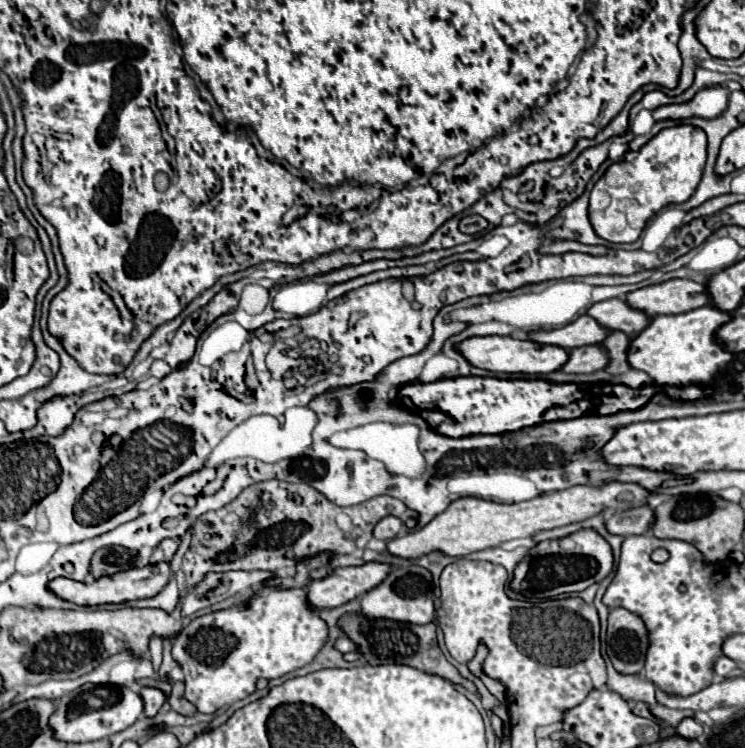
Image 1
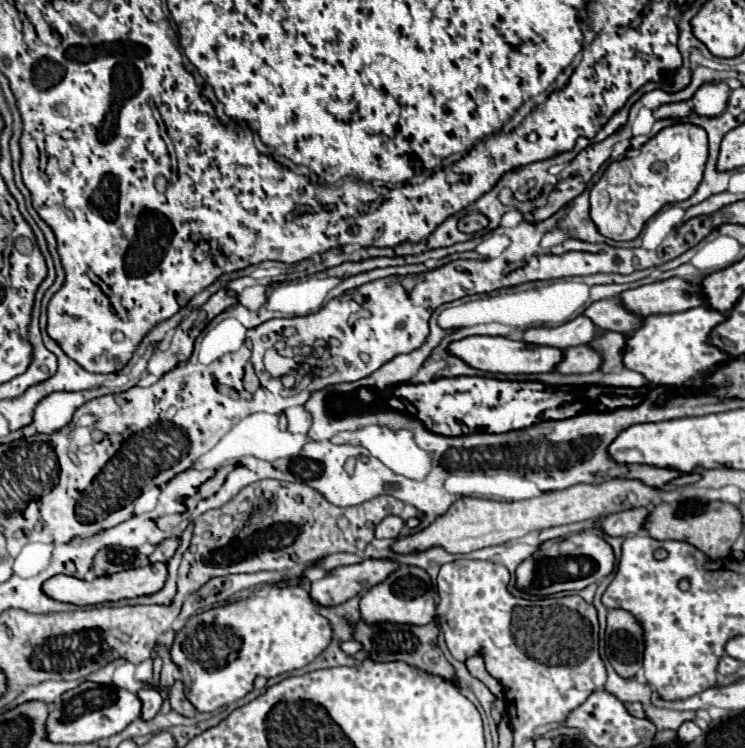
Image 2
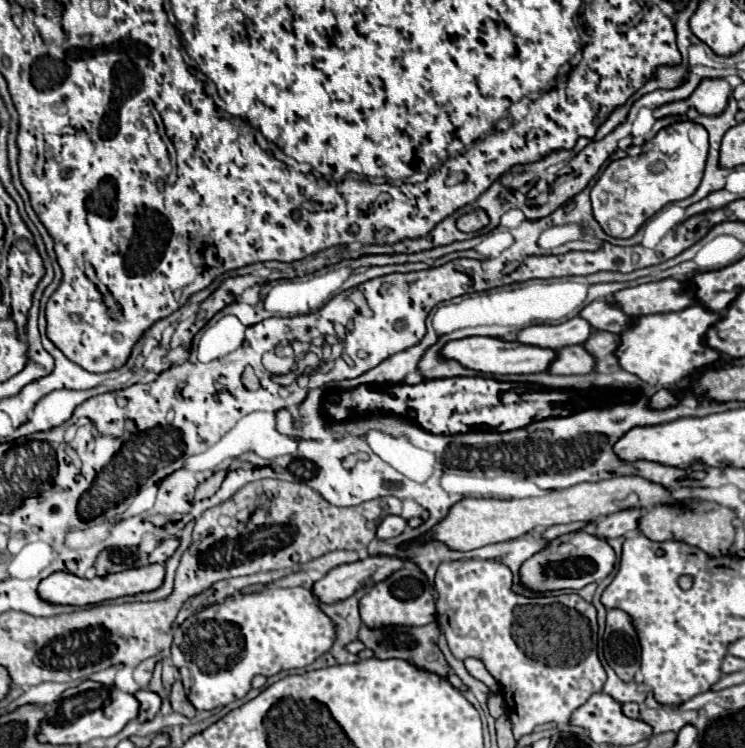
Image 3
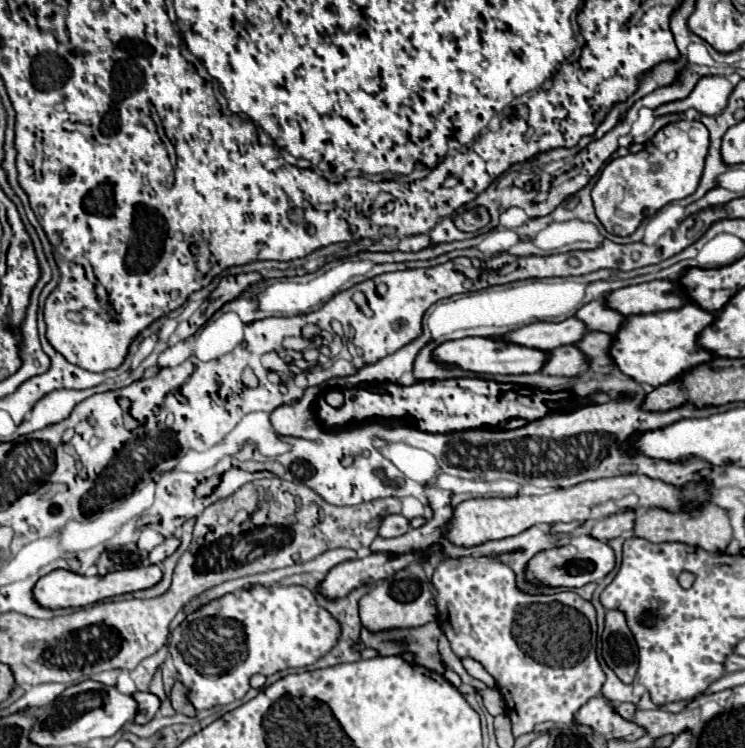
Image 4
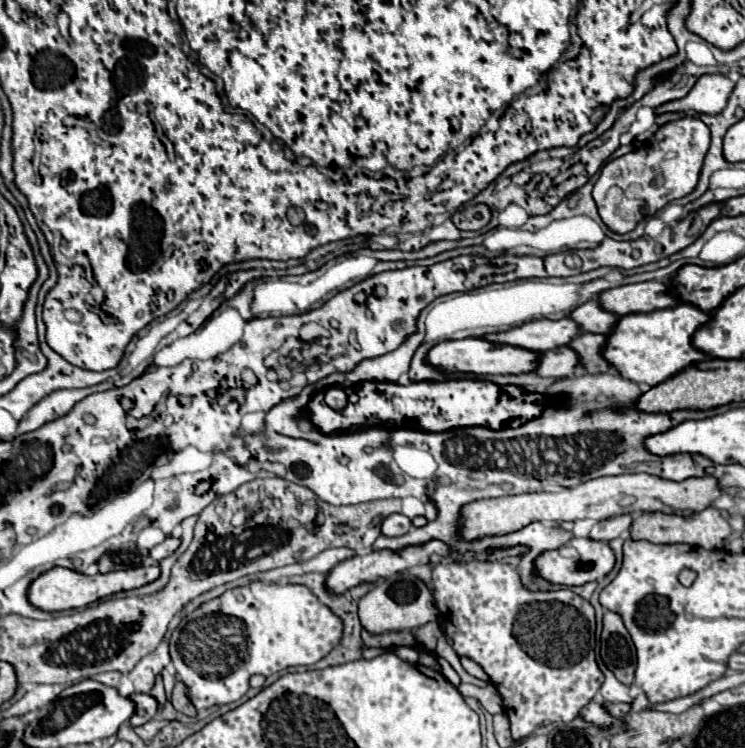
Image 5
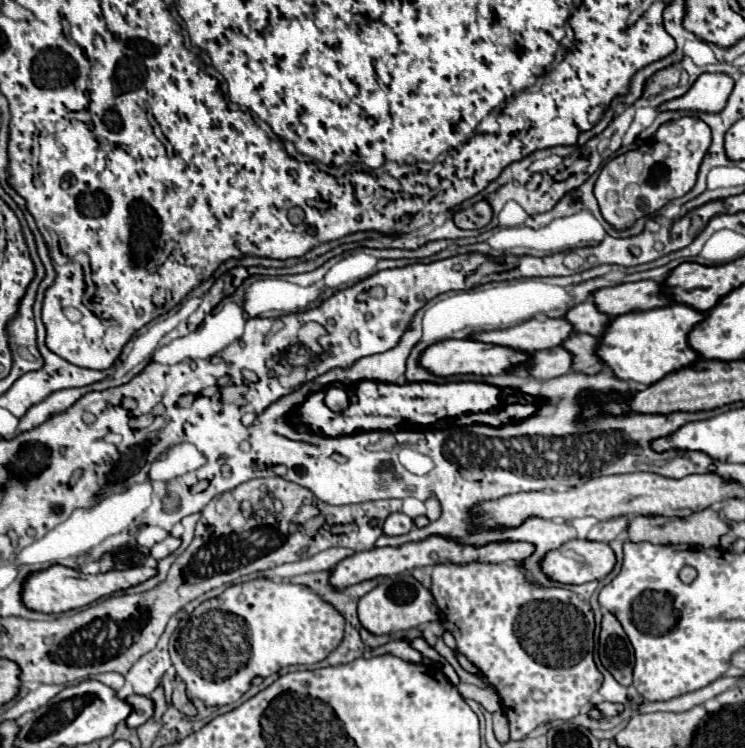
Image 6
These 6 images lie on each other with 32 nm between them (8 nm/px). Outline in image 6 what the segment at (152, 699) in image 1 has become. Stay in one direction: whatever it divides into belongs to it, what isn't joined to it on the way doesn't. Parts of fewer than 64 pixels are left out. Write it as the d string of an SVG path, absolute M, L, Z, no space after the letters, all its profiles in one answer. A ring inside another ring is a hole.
M132 694L132 696L126 698L126 702L132 706L130 716L126 718L126 726L128 726L128 728L138 728L138 726L142 726L146 720L152 718L152 714L154 714L154 704L152 704L150 698Z

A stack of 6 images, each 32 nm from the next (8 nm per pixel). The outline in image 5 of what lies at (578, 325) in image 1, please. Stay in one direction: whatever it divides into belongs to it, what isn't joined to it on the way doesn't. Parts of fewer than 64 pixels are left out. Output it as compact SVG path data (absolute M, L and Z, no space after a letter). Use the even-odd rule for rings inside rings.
M562 318L562 320L532 320L522 326L510 328L506 332L494 332L482 336L482 340L496 342L496 344L510 344L516 348L532 350L532 352L544 352L548 348L564 346L572 338L580 334L580 328L574 320Z

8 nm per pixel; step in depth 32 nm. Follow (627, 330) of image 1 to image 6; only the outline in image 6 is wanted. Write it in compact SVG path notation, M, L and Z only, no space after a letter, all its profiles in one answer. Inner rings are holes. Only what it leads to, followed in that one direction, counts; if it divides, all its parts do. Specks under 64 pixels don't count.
M584 300L582 304L572 306L566 314L564 320L572 324L576 332L584 332L590 336L600 336L604 332L604 324L608 324L608 316L598 312L598 308L592 304L592 300Z

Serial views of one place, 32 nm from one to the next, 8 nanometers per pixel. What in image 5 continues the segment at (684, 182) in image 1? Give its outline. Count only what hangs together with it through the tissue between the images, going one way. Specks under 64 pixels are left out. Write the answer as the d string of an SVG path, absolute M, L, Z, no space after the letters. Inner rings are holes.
M680 118L680 120L674 120L674 122L668 122L668 124L660 126L660 130L648 142L644 142L642 148L632 150L632 152L628 152L628 154L624 154L620 158L610 160L602 168L600 178L596 180L594 192L592 192L594 200L598 204L598 212L600 212L602 220L606 222L606 226L610 230L614 230L614 232L620 232L620 234L630 232L630 230L634 230L634 226L642 218L654 216L668 202L690 194L694 190L696 182L698 182L702 160L704 160L704 156L708 152L708 146L710 146L708 126L698 118Z

